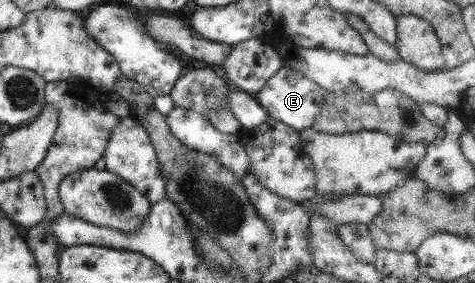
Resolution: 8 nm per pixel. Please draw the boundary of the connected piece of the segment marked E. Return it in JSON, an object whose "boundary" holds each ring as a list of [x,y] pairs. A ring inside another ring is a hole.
{"boundary":[[[283,65],[254,96],[267,111],[268,117],[281,121],[300,133],[304,129],[313,128],[317,115],[324,107],[326,94],[327,91],[309,77]]]}

